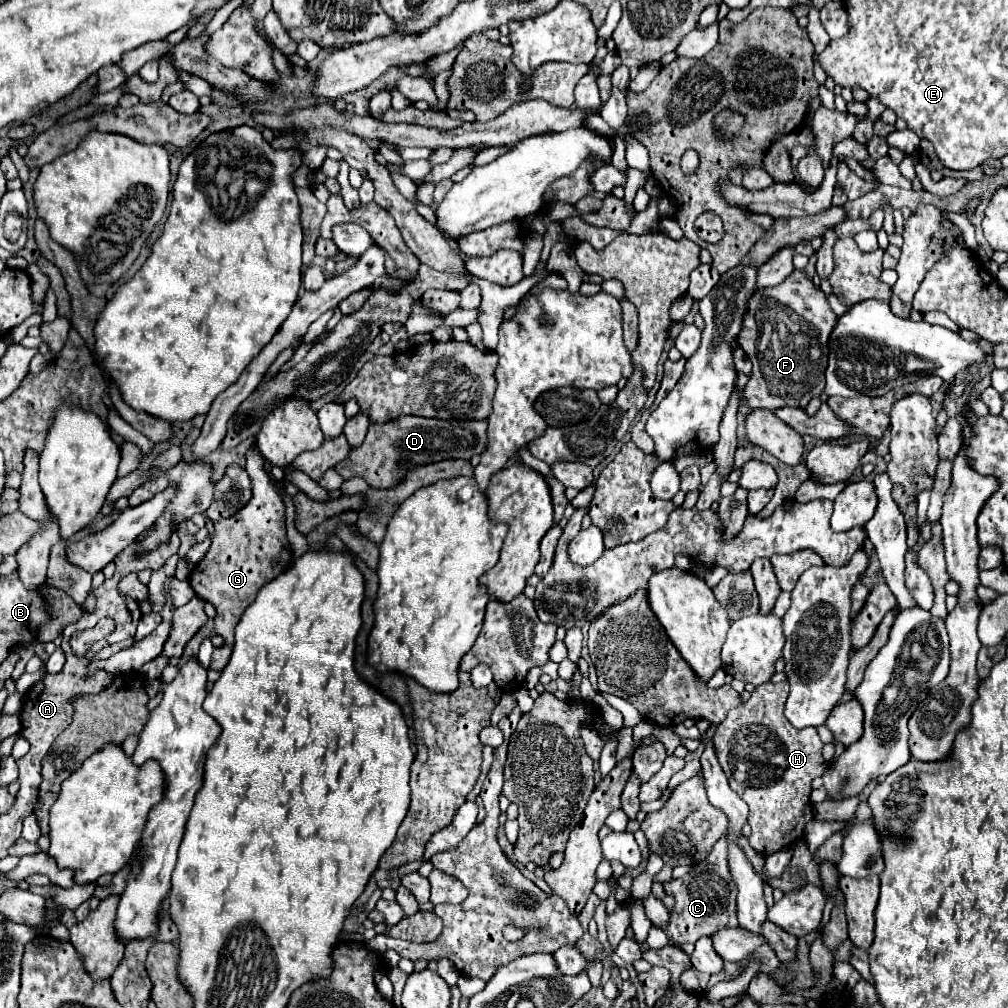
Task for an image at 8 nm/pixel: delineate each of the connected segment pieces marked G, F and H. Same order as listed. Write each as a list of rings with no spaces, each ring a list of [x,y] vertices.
[[[255,447],[247,449],[245,459],[253,497],[233,517],[213,523],[215,535],[211,539],[211,547],[205,553],[203,561],[199,561],[189,575],[189,585],[193,587],[195,595],[215,607],[215,631],[227,645],[233,645],[235,625],[239,623],[249,603],[255,601],[257,591],[277,575],[287,571],[293,561],[293,553],[285,537],[285,507],[281,495],[277,493],[269,473],[265,471],[263,457]]]
[[[793,271],[783,283],[759,291],[749,299],[749,311],[745,315],[737,343],[747,353],[753,363],[749,383],[743,391],[743,397],[753,409],[779,409],[779,407],[805,407],[815,395],[823,393],[823,379],[827,369],[827,343],[829,335],[837,325],[837,317],[831,311],[821,289],[803,271]]]
[[[765,683],[763,687],[755,687],[749,701],[731,709],[723,723],[715,727],[713,743],[717,751],[719,765],[723,767],[731,789],[747,803],[749,807],[749,845],[761,853],[763,857],[769,857],[777,853],[783,847],[791,847],[795,841],[803,837],[805,825],[815,817],[813,803],[809,801],[811,795],[811,781],[815,777],[821,777],[827,769],[827,763],[821,755],[823,741],[817,735],[817,729],[795,729],[787,717],[783,715],[785,701],[789,697],[789,683]]]

